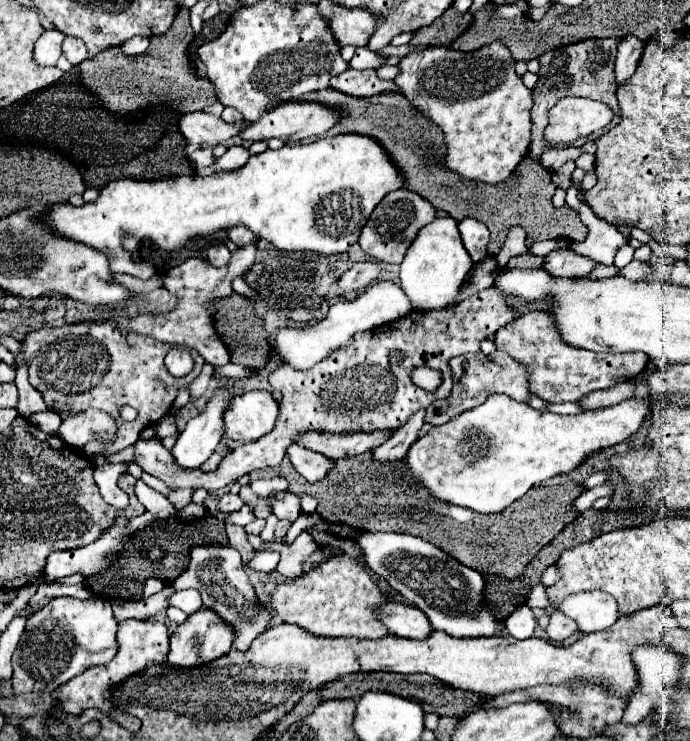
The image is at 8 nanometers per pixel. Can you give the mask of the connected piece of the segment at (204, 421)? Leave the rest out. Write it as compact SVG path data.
M237 380L237 384L229 384L229 386L225 386L225 388L215 390L215 394L213 394L211 402L207 404L205 412L203 412L201 416L197 416L197 418L193 418L193 420L187 422L187 428L179 434L175 446L171 448L171 456L173 456L173 460L175 460L175 464L177 464L179 468L183 468L183 470L199 468L199 466L215 452L217 444L221 442L221 438L223 438L223 434L225 434L225 430L223 430L223 414L225 414L227 406L229 406L231 398L233 398L235 394L239 394L239 392L241 392L239 388L243 388L243 386L245 386L245 380Z

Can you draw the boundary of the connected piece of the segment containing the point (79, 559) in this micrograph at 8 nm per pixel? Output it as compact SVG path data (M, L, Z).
M117 518L111 530L105 530L101 538L97 538L95 542L75 550L53 552L47 558L45 580L53 582L57 578L65 578L73 574L81 574L85 578L105 574L119 558L117 544L125 538L127 528L129 528L129 518Z

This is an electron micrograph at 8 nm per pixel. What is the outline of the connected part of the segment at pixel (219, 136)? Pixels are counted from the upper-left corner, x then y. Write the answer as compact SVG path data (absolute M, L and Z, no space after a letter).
M189 112L179 122L179 128L189 144L209 144L209 146L217 146L237 136L245 126L247 126L245 120L229 124L223 118L217 118L209 112Z

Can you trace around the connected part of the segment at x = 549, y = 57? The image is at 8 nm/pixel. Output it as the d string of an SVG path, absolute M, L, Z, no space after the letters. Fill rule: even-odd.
M619 38L583 40L583 42L577 42L577 44L571 44L571 46L549 50L539 58L541 70L539 70L539 82L533 88L533 110L531 110L533 136L531 136L529 154L531 154L533 160L539 160L541 152L545 148L549 148L549 144L543 140L547 116L549 116L551 106L555 106L555 102L559 102L565 96L583 96L583 98L599 100L599 102L605 102L607 106L611 106L615 116L611 124L606 127L606 133L607 130L619 123L621 118L619 104L617 104L617 98L615 98L615 74L613 74L617 44L619 44Z

